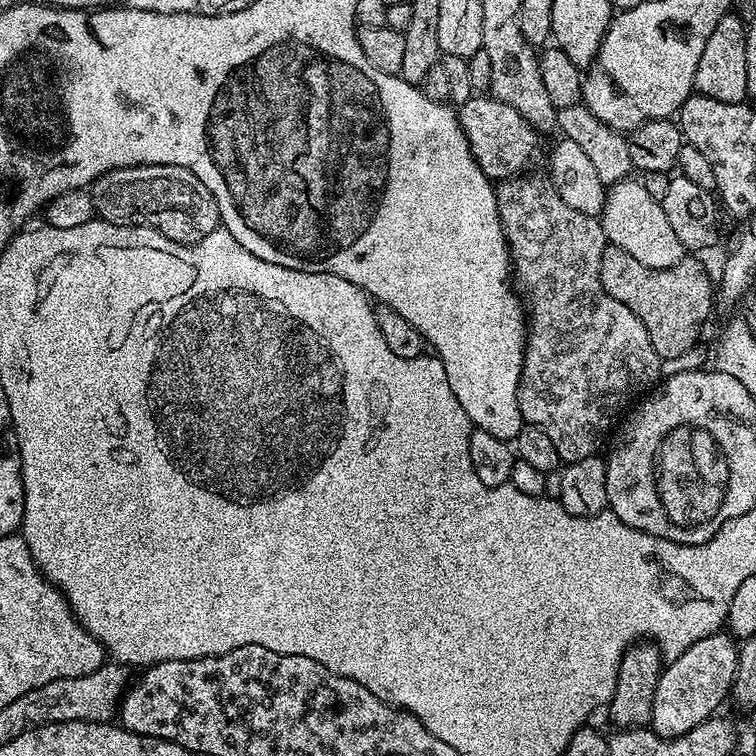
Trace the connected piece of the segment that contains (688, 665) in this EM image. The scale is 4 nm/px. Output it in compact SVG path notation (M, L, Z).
M727 631L694 642L678 658L667 661L658 678L658 690L654 690L652 731L669 740L694 730L702 721L721 711L720 703L729 699L736 682L736 667L740 661L737 645Z

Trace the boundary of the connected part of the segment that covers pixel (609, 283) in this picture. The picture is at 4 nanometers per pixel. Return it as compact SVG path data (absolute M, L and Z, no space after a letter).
M615 246L605 247L602 254L600 281L606 294L618 298L622 306L630 306L642 326L646 326L646 334L650 334L650 342L661 360L678 358L678 354L697 347L696 339L712 312L712 300L714 304L713 277L708 277L702 261L684 259L677 259L673 268L664 268L668 266L642 266L626 250Z

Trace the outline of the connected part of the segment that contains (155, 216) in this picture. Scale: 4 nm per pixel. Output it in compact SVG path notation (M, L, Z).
M139 164L115 168L91 184L92 207L95 215L107 224L127 228L155 228L163 236L173 238L199 238L221 227L220 211L214 194L209 192L203 193L204 200L183 200L187 176L186 166Z

